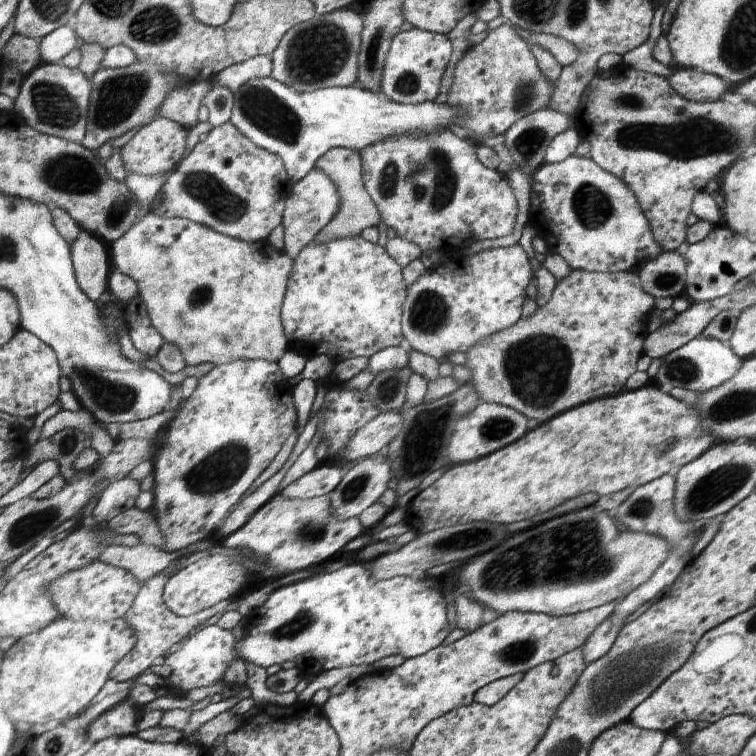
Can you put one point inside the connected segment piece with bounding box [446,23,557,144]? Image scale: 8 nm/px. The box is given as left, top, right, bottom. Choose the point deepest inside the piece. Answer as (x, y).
(497, 82)

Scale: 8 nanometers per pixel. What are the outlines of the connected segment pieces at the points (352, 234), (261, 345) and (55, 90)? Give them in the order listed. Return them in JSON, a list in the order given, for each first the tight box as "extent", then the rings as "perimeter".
[{"extent":[313,147,381,244],"perimeter":[[[336,147],[330,149],[328,153],[317,161],[314,166],[316,170],[322,170],[336,186],[338,196],[340,196],[340,210],[337,216],[330,220],[318,235],[313,239],[314,244],[324,244],[341,238],[356,238],[362,230],[370,226],[377,227],[381,221],[381,213],[377,209],[377,203],[366,190],[364,181],[364,163],[361,160],[361,153],[354,149]]]},{"extent":[110,211,293,366],"perimeter":[[[150,211],[140,222],[135,223],[135,226],[130,227],[117,241],[112,243],[110,260],[111,266],[115,270],[130,275],[130,278],[137,282],[142,302],[144,302],[146,310],[149,311],[153,325],[161,331],[162,338],[165,339],[166,343],[174,344],[182,352],[186,366],[200,364],[200,362],[202,364],[210,362],[210,364],[224,365],[237,360],[264,360],[277,363],[288,350],[289,342],[284,330],[282,330],[281,310],[288,278],[292,272],[293,258],[290,258],[290,255],[286,254],[284,250],[281,251],[272,246],[268,239],[266,242],[244,242],[242,239],[220,234],[210,227],[204,226],[202,223],[192,222],[190,219],[164,218],[164,216]]]},{"extent":[14,63,91,145],"perimeter":[[[41,63],[23,78],[14,111],[34,130],[81,145],[86,134],[90,94],[91,81],[80,70],[59,63]]]}]

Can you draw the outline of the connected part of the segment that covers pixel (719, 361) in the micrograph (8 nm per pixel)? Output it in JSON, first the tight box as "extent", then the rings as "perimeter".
{"extent":[652,337,742,393],"perimeter":[[[712,337],[693,338],[684,346],[661,359],[660,368],[652,383],[669,393],[672,388],[688,388],[694,392],[708,392],[724,385],[741,369],[742,360],[732,348]]]}

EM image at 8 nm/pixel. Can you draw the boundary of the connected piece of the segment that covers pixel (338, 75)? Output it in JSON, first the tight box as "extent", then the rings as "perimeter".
{"extent":[269,7,365,92],"perimeter":[[[350,7],[316,15],[312,20],[294,26],[280,39],[274,53],[270,54],[272,72],[269,76],[302,92],[349,87],[356,80],[360,32],[364,32],[362,28],[365,26],[362,26],[360,16],[352,12]]]}

